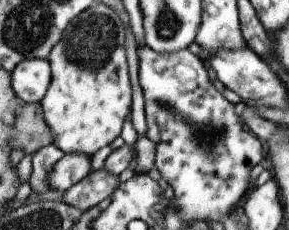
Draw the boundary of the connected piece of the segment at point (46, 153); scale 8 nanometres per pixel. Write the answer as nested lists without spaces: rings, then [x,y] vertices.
[[[52,143],[41,147],[38,151],[33,153],[33,156],[31,157],[31,172],[27,179],[32,192],[44,193],[45,191],[48,191],[48,187],[45,187],[47,177],[52,171],[54,164],[64,154],[65,153],[62,150],[59,150]]]

